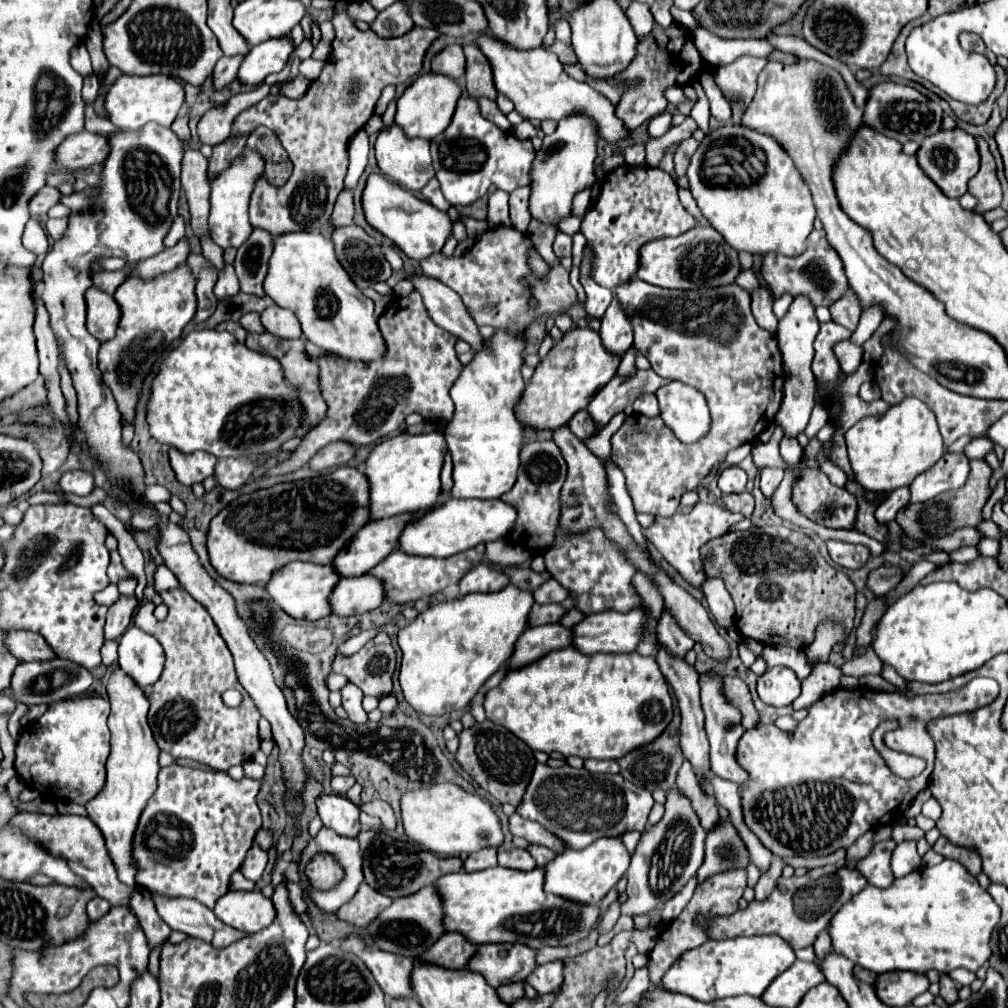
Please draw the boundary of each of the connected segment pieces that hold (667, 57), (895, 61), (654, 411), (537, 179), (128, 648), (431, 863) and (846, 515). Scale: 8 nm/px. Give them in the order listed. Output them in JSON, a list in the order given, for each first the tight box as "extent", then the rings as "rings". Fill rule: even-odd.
[{"extent":[612,24,704,128],"rings":[[[672,24],[670,28],[662,30],[662,28],[656,28],[652,30],[652,34],[648,34],[644,40],[638,42],[638,54],[636,58],[632,60],[630,68],[624,70],[620,76],[616,76],[612,82],[618,84],[618,82],[624,82],[628,78],[640,78],[642,84],[628,90],[618,108],[616,108],[616,116],[624,122],[626,128],[636,128],[644,122],[648,122],[652,116],[658,116],[660,112],[664,112],[666,108],[666,98],[664,98],[664,90],[670,88],[670,86],[686,86],[686,84],[692,84],[700,72],[704,68],[704,62],[702,62],[702,56],[698,52],[698,48],[694,46],[688,30],[684,30],[680,24]],[[684,44],[686,44],[686,66],[680,58],[682,50],[684,50]]]},{"extent":[880,26,920,82],"rings":[[[904,26],[902,32],[900,32],[900,36],[896,38],[888,60],[886,60],[886,62],[882,64],[882,68],[880,68],[880,74],[882,74],[882,76],[900,76],[900,78],[914,80],[914,82],[920,80],[920,78],[916,78],[916,76],[912,74],[912,70],[908,68],[908,62],[906,62],[906,56],[904,56],[904,40],[906,40],[908,32],[910,32],[910,26]]]},{"extent":[634,394,660,416],"rings":[[[642,394],[642,396],[638,396],[636,402],[634,402],[634,410],[638,414],[644,414],[644,416],[658,416],[660,414],[654,394]]]},{"extent":[530,114,598,224],"rings":[[[572,114],[558,122],[558,128],[552,136],[544,136],[544,146],[536,152],[532,168],[532,196],[530,196],[530,214],[546,224],[558,224],[560,218],[570,214],[572,198],[576,192],[590,188],[594,178],[594,158],[598,146],[598,128],[596,122],[586,114]]]},{"extent":[118,626,164,688],"rings":[[[130,626],[120,638],[118,654],[120,668],[126,672],[126,676],[136,680],[140,688],[148,688],[160,678],[164,668],[164,650],[152,634]]]},{"extent":[358,830,464,898],"rings":[[[362,830],[358,834],[358,842],[360,842],[362,854],[364,854],[366,884],[390,898],[410,896],[424,886],[432,886],[440,876],[450,874],[450,872],[460,872],[464,868],[462,858],[442,858],[428,850],[422,850],[416,844],[396,840],[384,832],[376,832],[376,830]]]},{"extent":[792,438,858,530],"rings":[[[810,438],[808,446],[804,448],[804,456],[802,456],[804,470],[798,474],[798,480],[792,488],[792,502],[794,502],[794,506],[798,508],[800,514],[814,520],[816,524],[822,524],[826,528],[836,528],[836,530],[838,528],[854,528],[856,512],[858,512],[858,500],[846,488],[834,486],[828,480],[828,476],[820,470],[820,464],[816,462],[820,448],[822,448],[822,442],[818,438]]]}]

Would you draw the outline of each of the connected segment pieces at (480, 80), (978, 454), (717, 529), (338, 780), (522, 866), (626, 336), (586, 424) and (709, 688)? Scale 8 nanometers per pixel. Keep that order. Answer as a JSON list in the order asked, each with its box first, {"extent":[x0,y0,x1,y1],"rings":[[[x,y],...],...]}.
[{"extent":[464,44,496,100],"rings":[[[464,44],[464,56],[466,56],[466,90],[472,98],[490,98],[496,100],[496,88],[492,84],[492,70],[488,68],[488,60],[480,56],[480,50],[474,44]]]},{"extent":[964,438,994,458],"rings":[[[976,438],[964,446],[964,454],[968,458],[984,458],[984,454],[990,452],[992,448],[994,448],[994,444],[988,438]]]},{"extent":[644,502,744,588],"rings":[[[698,502],[690,514],[680,514],[676,512],[676,516],[670,516],[670,518],[662,518],[658,516],[656,522],[644,530],[646,538],[656,546],[656,550],[664,556],[664,560],[668,564],[672,564],[680,576],[694,588],[702,588],[704,580],[706,580],[706,574],[704,574],[704,568],[702,568],[702,562],[700,562],[700,546],[706,544],[708,540],[716,538],[716,536],[724,536],[726,532],[730,532],[730,526],[734,526],[736,522],[740,522],[744,516],[740,514],[734,514],[718,504],[704,504],[704,502]]]},{"extent":[330,776,356,794],"rings":[[[336,776],[336,778],[332,778],[330,786],[336,794],[346,794],[354,786],[354,782],[356,782],[354,776]]]},{"extent":[498,848,536,870],"rings":[[[522,848],[498,852],[498,864],[506,866],[506,868],[516,868],[516,870],[532,870],[532,868],[536,868],[536,862],[528,854],[528,850],[522,850]]]},{"extent":[600,296,632,356],"rings":[[[616,296],[612,298],[606,314],[602,316],[602,328],[600,328],[604,346],[616,354],[616,356],[624,356],[626,350],[632,346],[632,324],[622,308],[622,304],[616,300]]]},{"extent":[568,410,594,440],"rings":[[[580,410],[580,412],[568,422],[568,426],[572,428],[572,432],[574,432],[580,440],[586,440],[586,438],[592,436],[592,432],[594,432],[594,422],[592,422],[592,418],[588,416],[586,410]]]},{"extent":[698,672,748,786],"rings":[[[704,672],[698,676],[698,684],[700,684],[700,702],[702,702],[702,710],[706,714],[706,732],[708,732],[708,740],[710,740],[710,756],[712,756],[712,774],[718,774],[726,780],[736,782],[738,786],[744,784],[744,780],[748,780],[748,776],[744,776],[744,770],[740,768],[740,764],[736,764],[736,744],[740,740],[740,736],[744,734],[742,728],[742,714],[736,706],[732,706],[722,688],[724,688],[724,676],[716,674],[716,672]]]}]

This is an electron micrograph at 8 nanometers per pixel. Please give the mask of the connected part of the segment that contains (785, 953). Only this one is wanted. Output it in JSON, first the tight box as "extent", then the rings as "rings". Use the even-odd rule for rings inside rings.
{"extent":[662,936,796,1002],"rings":[[[752,936],[752,938],[734,938],[734,940],[710,940],[700,948],[688,950],[680,962],[676,962],[664,976],[662,988],[672,992],[688,994],[700,1002],[712,1002],[728,996],[762,996],[770,982],[788,970],[794,964],[796,956],[792,946],[776,936]]]}

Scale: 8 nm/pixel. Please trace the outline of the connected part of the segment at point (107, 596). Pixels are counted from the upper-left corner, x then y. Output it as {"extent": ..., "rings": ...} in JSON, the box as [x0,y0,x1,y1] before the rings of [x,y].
{"extent":[100,584,120,606],"rings":[[[110,584],[104,592],[100,592],[100,604],[106,604],[106,606],[112,606],[114,602],[118,602],[116,598],[120,596],[120,592],[118,592],[118,586],[116,584]]]}

